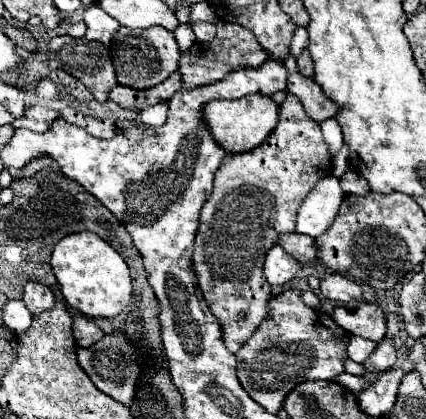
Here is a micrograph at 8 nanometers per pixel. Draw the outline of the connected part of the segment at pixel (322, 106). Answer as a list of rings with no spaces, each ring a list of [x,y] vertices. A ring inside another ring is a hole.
[[[288,56],[284,66],[288,68],[288,92],[300,98],[306,116],[310,116],[314,122],[322,122],[326,118],[336,116],[338,106],[332,100],[326,100],[322,88],[316,84],[314,78],[306,78],[296,70],[294,56]]]

